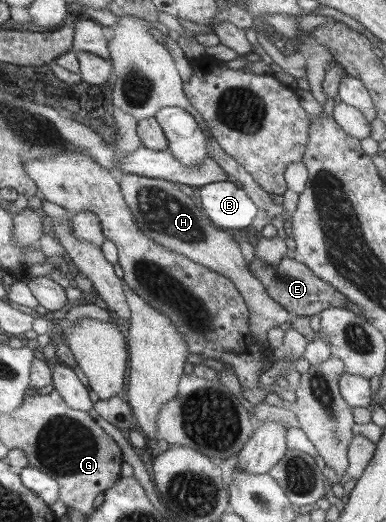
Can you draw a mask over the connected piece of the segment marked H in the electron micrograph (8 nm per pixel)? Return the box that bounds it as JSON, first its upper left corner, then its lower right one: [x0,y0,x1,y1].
[118,173,290,347]

